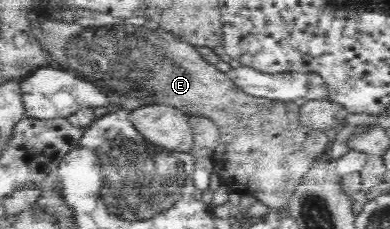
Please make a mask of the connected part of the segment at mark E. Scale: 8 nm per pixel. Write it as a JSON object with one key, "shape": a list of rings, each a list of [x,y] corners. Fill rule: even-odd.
{"shape":[[[37,18],[34,32],[60,67],[90,80],[101,93],[111,94],[109,105],[114,109],[129,112],[145,105],[162,104],[178,108],[188,117],[212,120],[219,131],[218,147],[212,157],[214,173],[222,177],[223,187],[235,198],[252,195],[269,208],[283,209],[312,159],[329,148],[330,141],[324,132],[301,125],[299,106],[293,100],[248,95],[236,87],[228,73],[208,63],[197,46],[172,32],[132,24],[83,27],[76,22],[48,18]]]}

